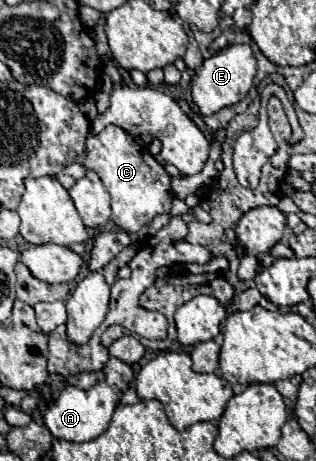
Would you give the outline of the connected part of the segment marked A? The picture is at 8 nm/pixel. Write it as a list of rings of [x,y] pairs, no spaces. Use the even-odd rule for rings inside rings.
[[[109,358],[103,372],[107,374],[105,380],[95,384],[89,392],[85,392],[77,386],[65,386],[63,392],[57,396],[55,404],[45,410],[43,422],[55,438],[69,440],[69,442],[87,442],[107,430],[111,416],[113,416],[113,410],[119,404],[119,396],[129,386],[129,382],[133,378],[133,368],[129,364],[123,364],[121,360]]]

